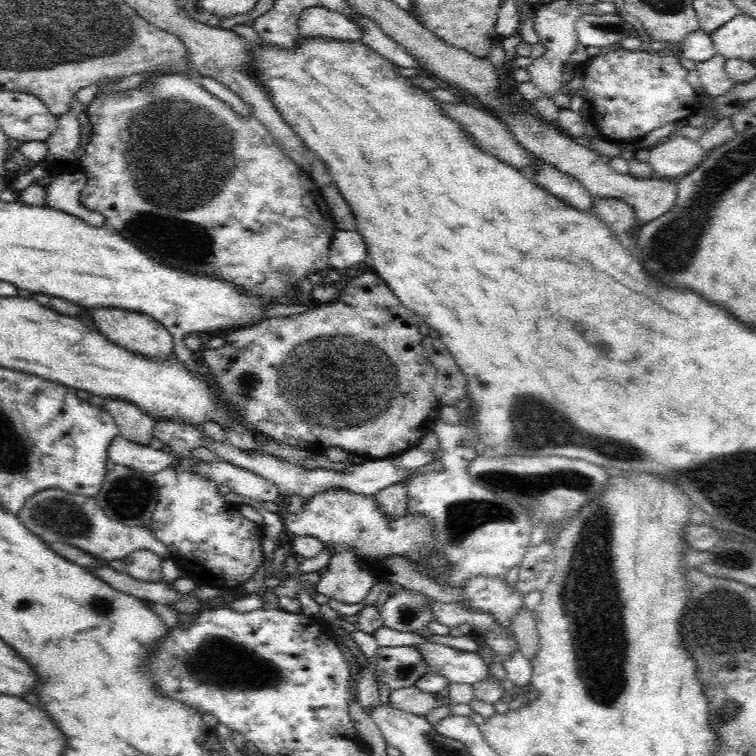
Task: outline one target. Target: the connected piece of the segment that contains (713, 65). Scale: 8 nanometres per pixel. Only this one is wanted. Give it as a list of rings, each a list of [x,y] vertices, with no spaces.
[[[716,54],[716,56],[706,60],[706,62],[695,63],[695,68],[698,71],[699,79],[703,86],[702,88],[710,97],[726,94],[736,83],[726,72],[726,59],[725,56]]]

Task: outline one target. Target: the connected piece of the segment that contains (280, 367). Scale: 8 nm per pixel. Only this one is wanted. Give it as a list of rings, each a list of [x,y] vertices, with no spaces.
[[[366,270],[359,278],[346,280],[339,288],[340,299],[329,304],[316,304],[302,314],[290,314],[268,318],[252,328],[240,328],[228,332],[224,339],[226,344],[217,350],[204,348],[204,364],[199,362],[204,370],[209,373],[219,387],[221,398],[227,401],[233,412],[238,414],[250,428],[258,430],[266,437],[281,440],[292,446],[308,447],[314,452],[321,452],[329,446],[339,446],[348,450],[354,459],[386,459],[391,458],[410,448],[416,448],[420,438],[428,431],[433,430],[434,422],[439,418],[442,404],[434,392],[433,386],[437,372],[430,362],[423,348],[423,336],[420,334],[420,318],[417,314],[406,308],[400,299],[380,276],[371,270]]]

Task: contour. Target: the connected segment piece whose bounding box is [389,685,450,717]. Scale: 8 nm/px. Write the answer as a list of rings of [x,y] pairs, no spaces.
[[[414,685],[392,691],[389,704],[398,710],[404,710],[406,713],[426,717],[438,706],[444,704],[450,706],[450,701],[448,701],[448,698],[441,701],[435,694],[432,695],[431,693],[426,693],[420,690],[420,688],[416,688]]]

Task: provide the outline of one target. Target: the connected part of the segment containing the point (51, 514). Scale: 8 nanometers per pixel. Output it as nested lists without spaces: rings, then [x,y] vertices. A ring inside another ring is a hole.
[[[60,489],[40,490],[25,502],[17,517],[32,534],[36,534],[44,542],[77,546],[109,564],[120,565],[125,556],[142,549],[155,552],[163,559],[170,559],[172,556],[172,551],[154,537],[150,529],[140,525],[125,525],[111,519],[94,497]]]

